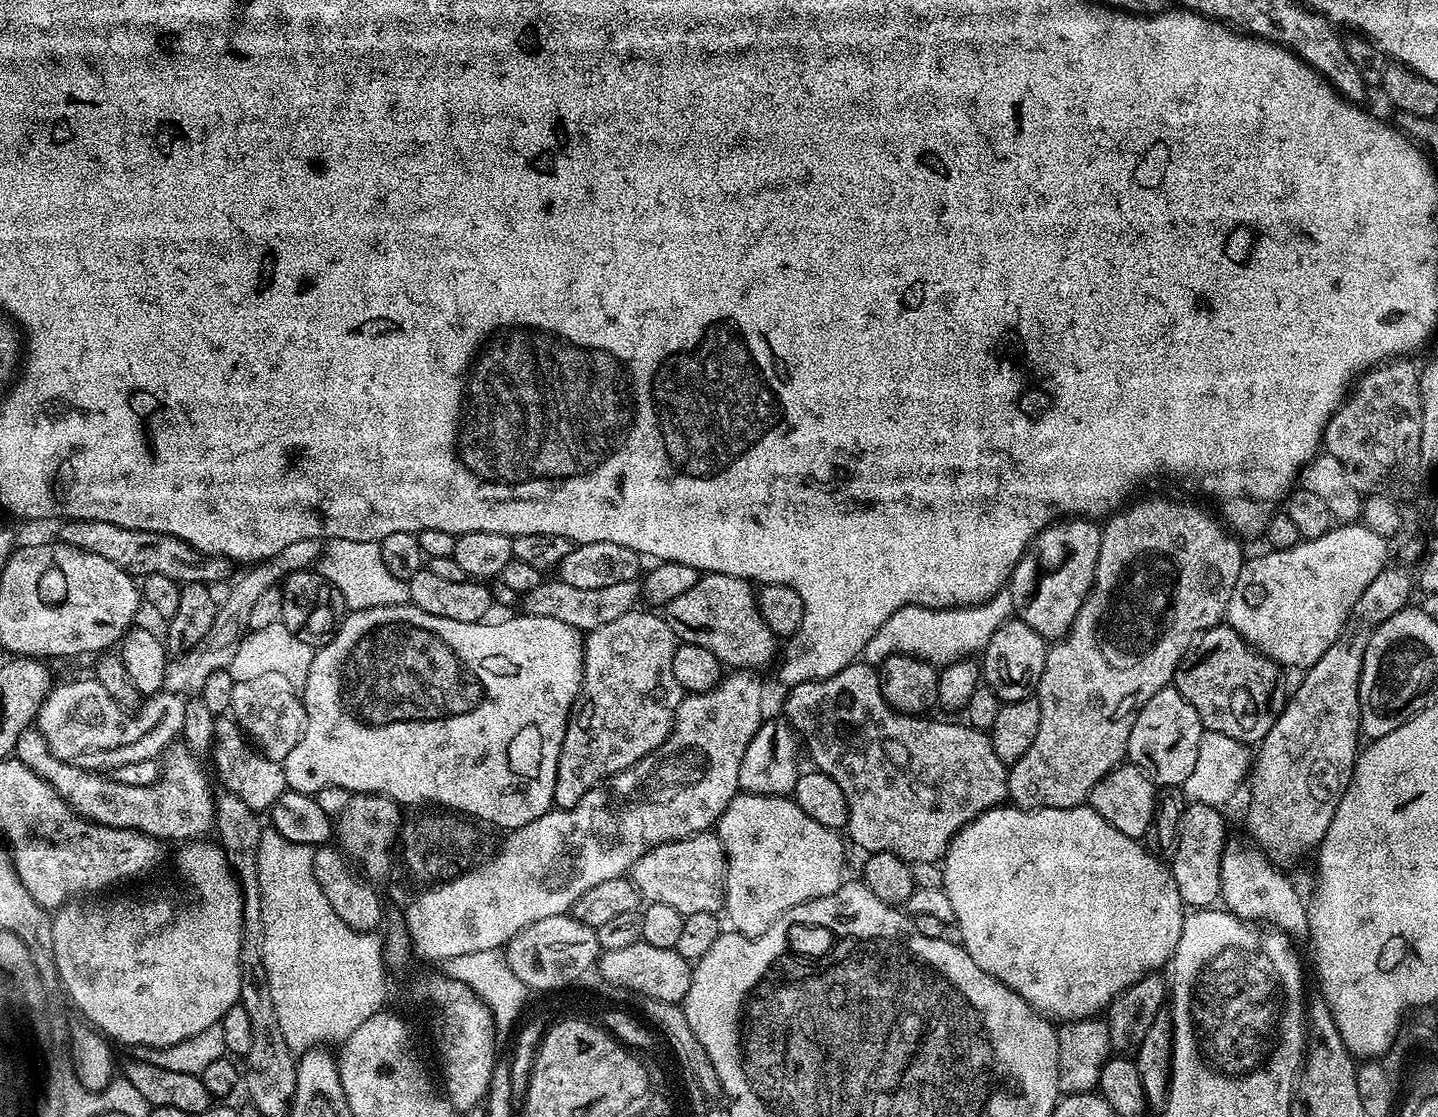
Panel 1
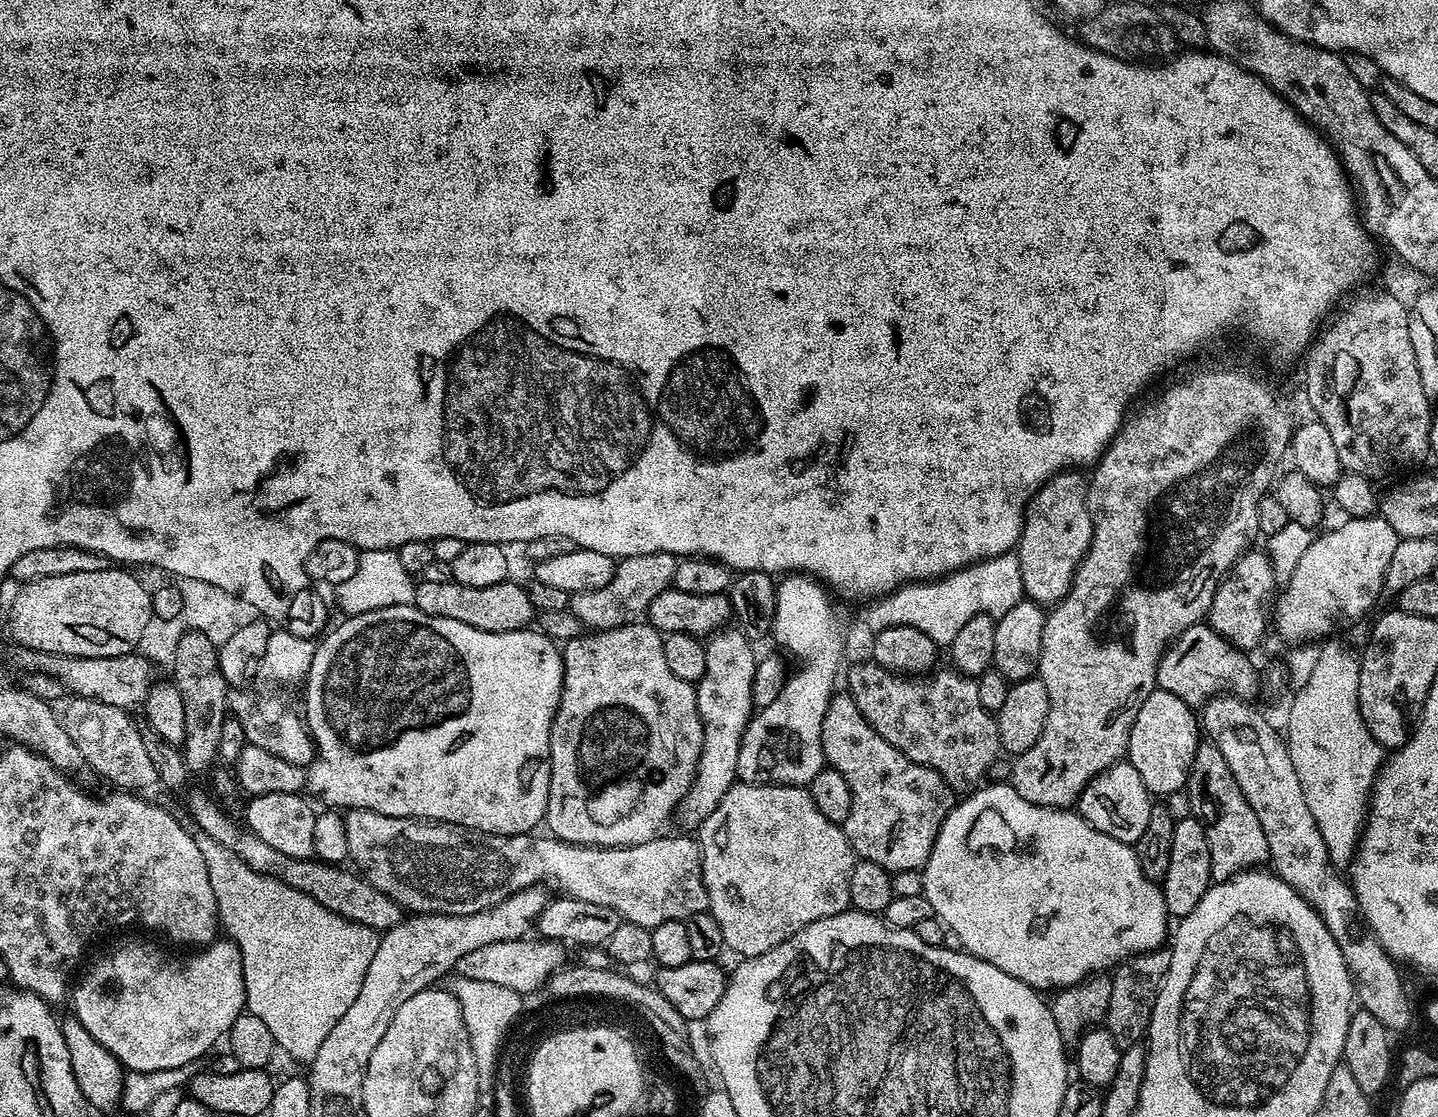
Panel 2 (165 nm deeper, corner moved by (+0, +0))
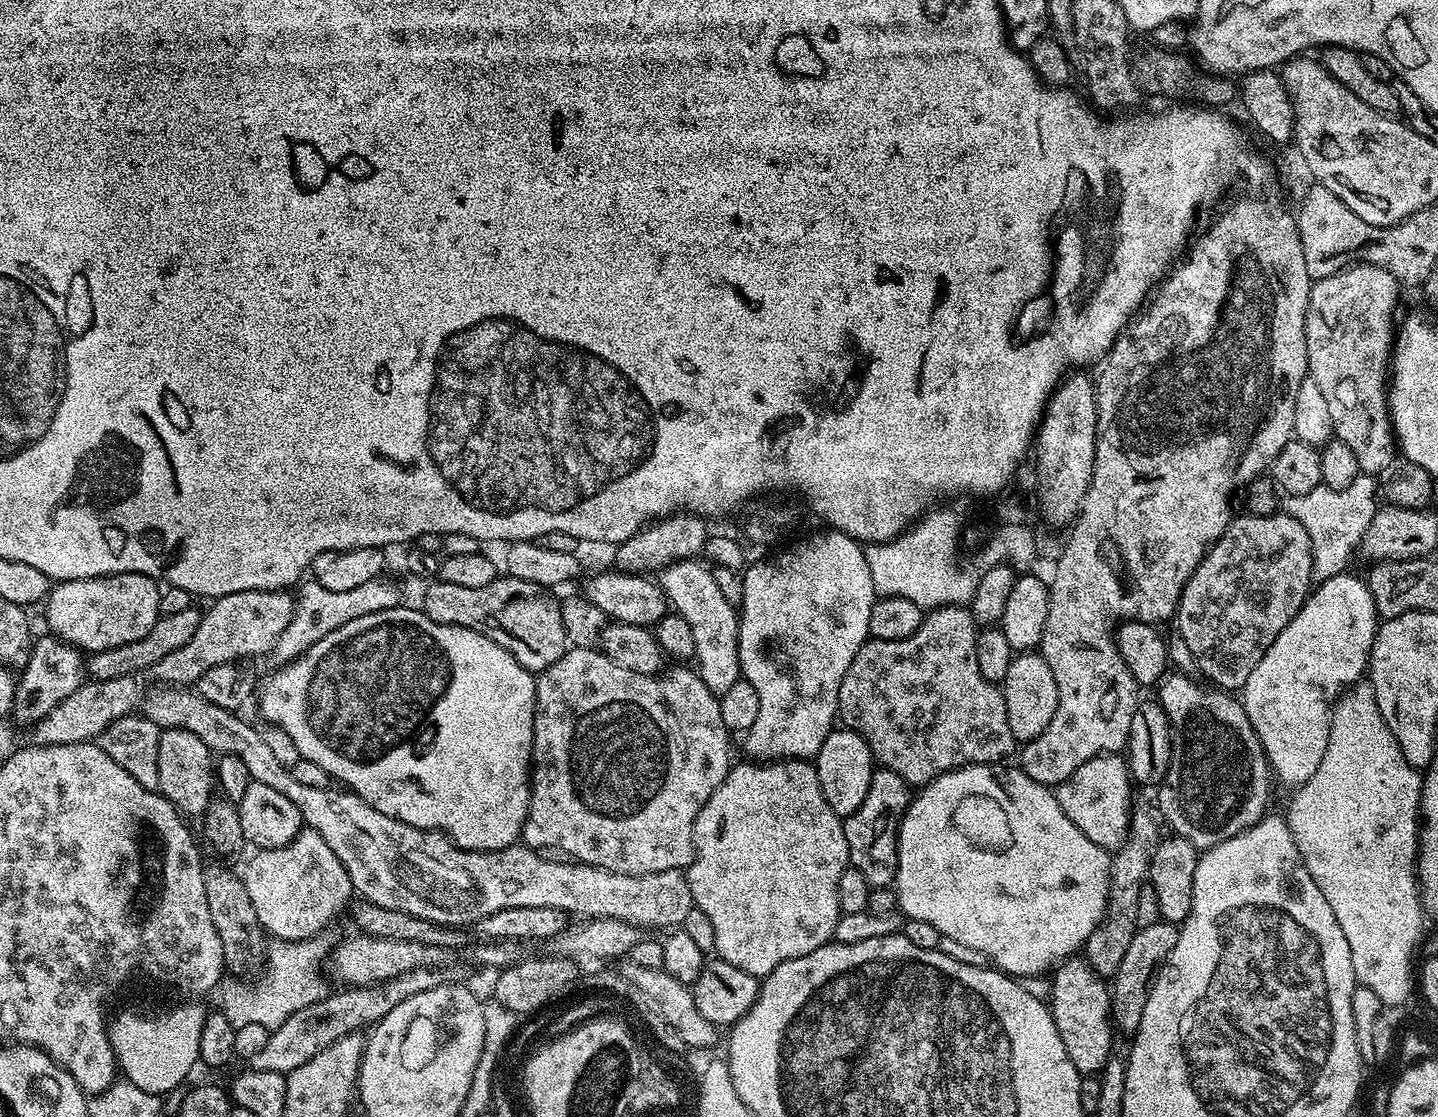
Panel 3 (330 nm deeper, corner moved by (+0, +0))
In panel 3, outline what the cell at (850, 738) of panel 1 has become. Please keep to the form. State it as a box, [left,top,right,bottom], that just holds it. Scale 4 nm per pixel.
[843,767,909,888]

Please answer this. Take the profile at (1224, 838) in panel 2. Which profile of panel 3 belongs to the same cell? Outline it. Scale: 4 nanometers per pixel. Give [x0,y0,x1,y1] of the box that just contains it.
[1158,670,1270,850]

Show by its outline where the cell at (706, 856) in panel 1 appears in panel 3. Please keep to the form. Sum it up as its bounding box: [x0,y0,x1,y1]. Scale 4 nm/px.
[142,686,694,930]

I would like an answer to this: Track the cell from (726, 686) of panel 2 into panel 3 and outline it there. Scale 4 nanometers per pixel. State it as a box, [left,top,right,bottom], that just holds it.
[658,558,742,694]

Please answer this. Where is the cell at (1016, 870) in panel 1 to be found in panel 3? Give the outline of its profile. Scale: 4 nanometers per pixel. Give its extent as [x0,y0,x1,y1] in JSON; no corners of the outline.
[894,763,1112,977]

